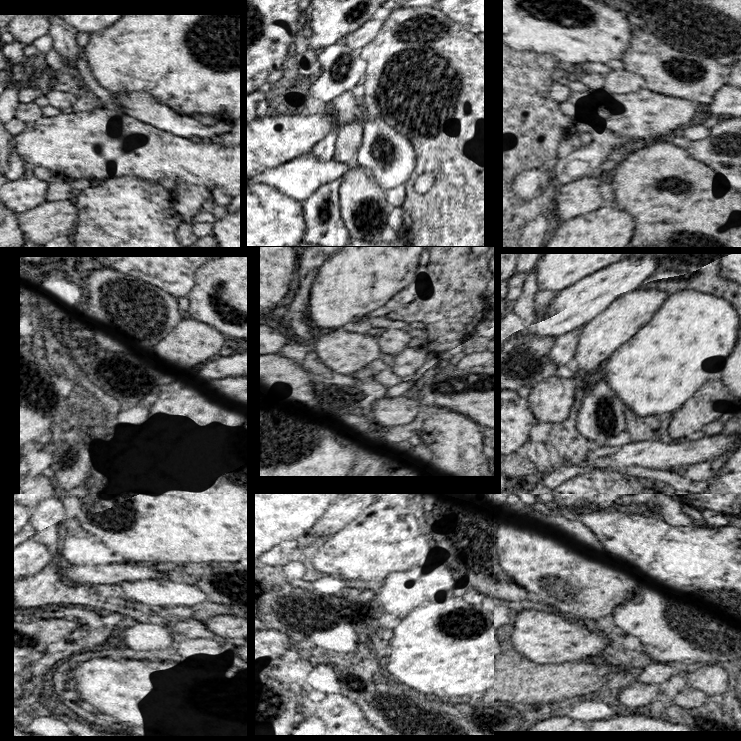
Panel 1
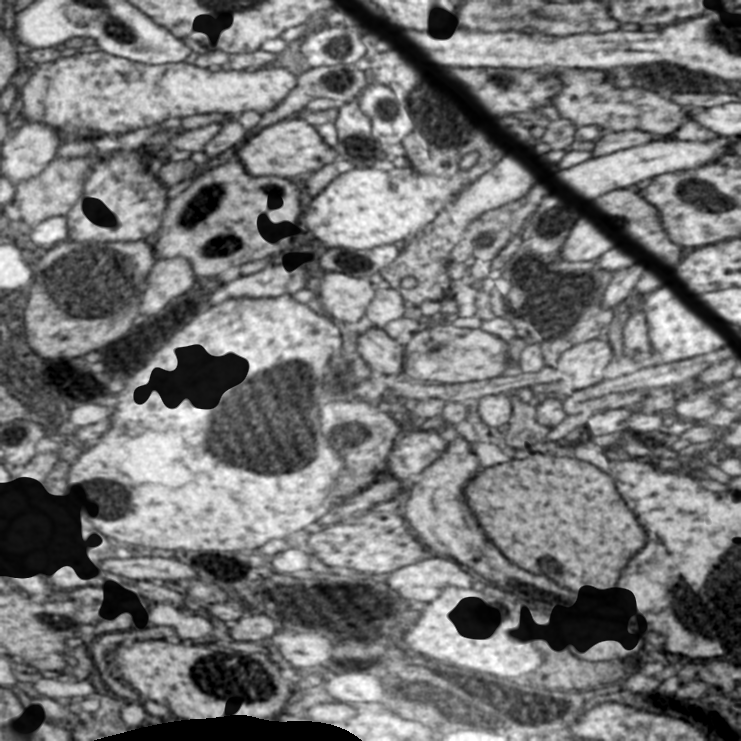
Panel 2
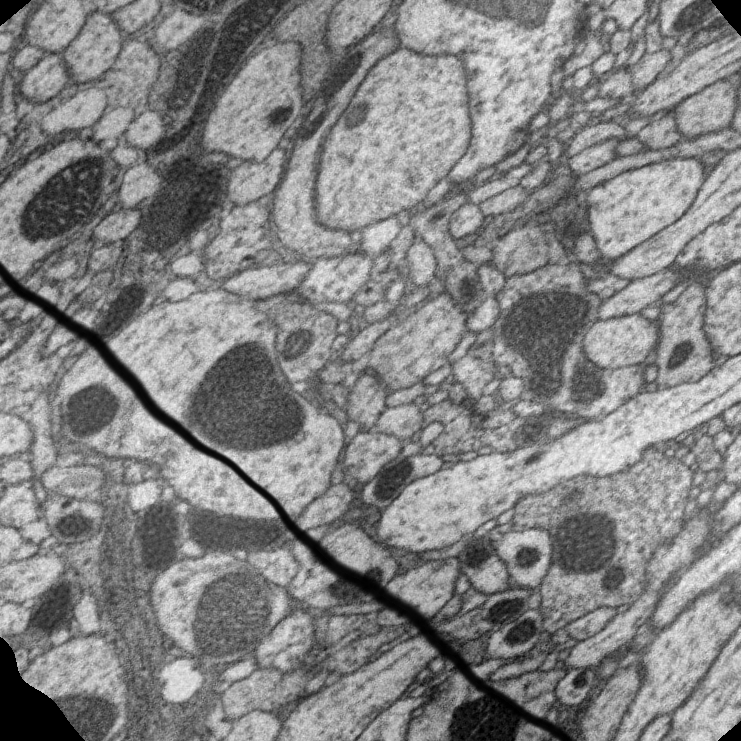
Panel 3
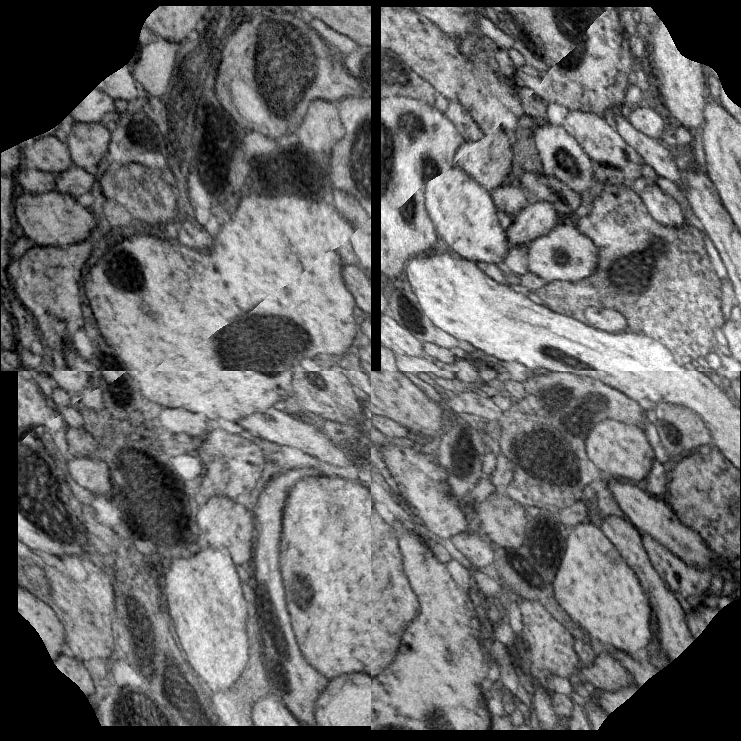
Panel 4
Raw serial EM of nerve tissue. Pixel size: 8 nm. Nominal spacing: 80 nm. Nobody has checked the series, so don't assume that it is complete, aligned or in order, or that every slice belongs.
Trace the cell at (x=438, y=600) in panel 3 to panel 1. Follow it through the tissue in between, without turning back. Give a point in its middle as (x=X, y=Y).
(x=258, y=220)

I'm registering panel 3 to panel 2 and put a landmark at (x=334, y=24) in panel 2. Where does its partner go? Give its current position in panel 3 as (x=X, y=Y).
(x=536, y=649)

